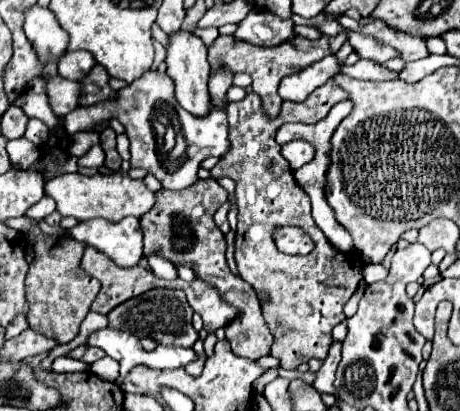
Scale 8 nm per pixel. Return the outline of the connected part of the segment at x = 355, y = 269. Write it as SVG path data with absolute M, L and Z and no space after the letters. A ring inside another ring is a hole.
M334 78L328 80L326 84L322 84L320 88L316 88L304 102L282 102L280 114L270 120L264 116L262 106L260 106L260 96L258 94L248 94L244 100L240 102L230 102L228 104L228 136L232 136L232 146L230 150L220 156L218 164L210 170L212 178L232 178L236 182L236 202L238 202L238 228L236 228L236 264L240 270L240 276L252 284L254 288L264 288L264 292L268 292L268 308L262 308L264 318L270 326L270 330L274 332L276 340L272 344L272 356L280 360L280 366L286 370L296 370L302 362L308 362L310 358L320 358L324 360L328 354L328 348L332 344L332 328L336 324L340 324L344 320L344 304L348 302L348 298L356 292L358 282L362 280L362 264L364 260L360 258L360 254L350 252L350 254L342 254L338 252L322 234L322 230L314 224L314 218L310 214L310 198L308 194L294 182L292 170L288 166L288 162L280 156L280 146L276 144L274 136L276 130L286 124L286 122L302 122L302 124L316 124L318 120L322 120L330 108L334 104L338 104L340 100L346 100L348 92L344 92ZM276 226L298 226L302 228L306 234L310 234L310 238L314 240L316 248L312 250L312 254L308 256L288 256L282 254L274 240L272 240L272 230Z

